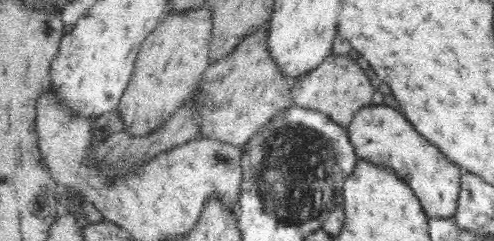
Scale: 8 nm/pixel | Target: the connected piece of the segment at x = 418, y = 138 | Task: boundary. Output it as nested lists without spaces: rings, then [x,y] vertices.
[[[384,104],[364,107],[346,128],[356,156],[388,168],[404,180],[414,190],[429,219],[453,218],[458,208],[462,169],[427,141],[399,110]]]

